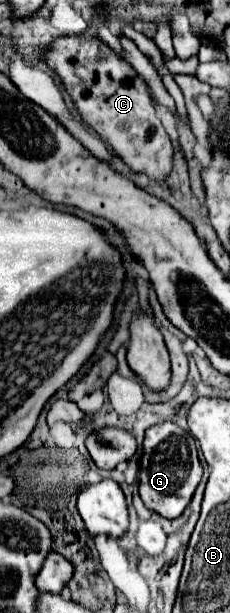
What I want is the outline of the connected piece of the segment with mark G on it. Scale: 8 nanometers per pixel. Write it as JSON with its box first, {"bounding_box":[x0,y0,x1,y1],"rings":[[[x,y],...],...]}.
{"bounding_box":[139,421,203,519],"rings":[[[169,421],[147,429],[143,441],[143,455],[139,461],[139,495],[147,509],[155,511],[165,519],[177,519],[189,505],[201,481],[201,475],[203,467],[197,459],[195,439],[189,431]]]}

